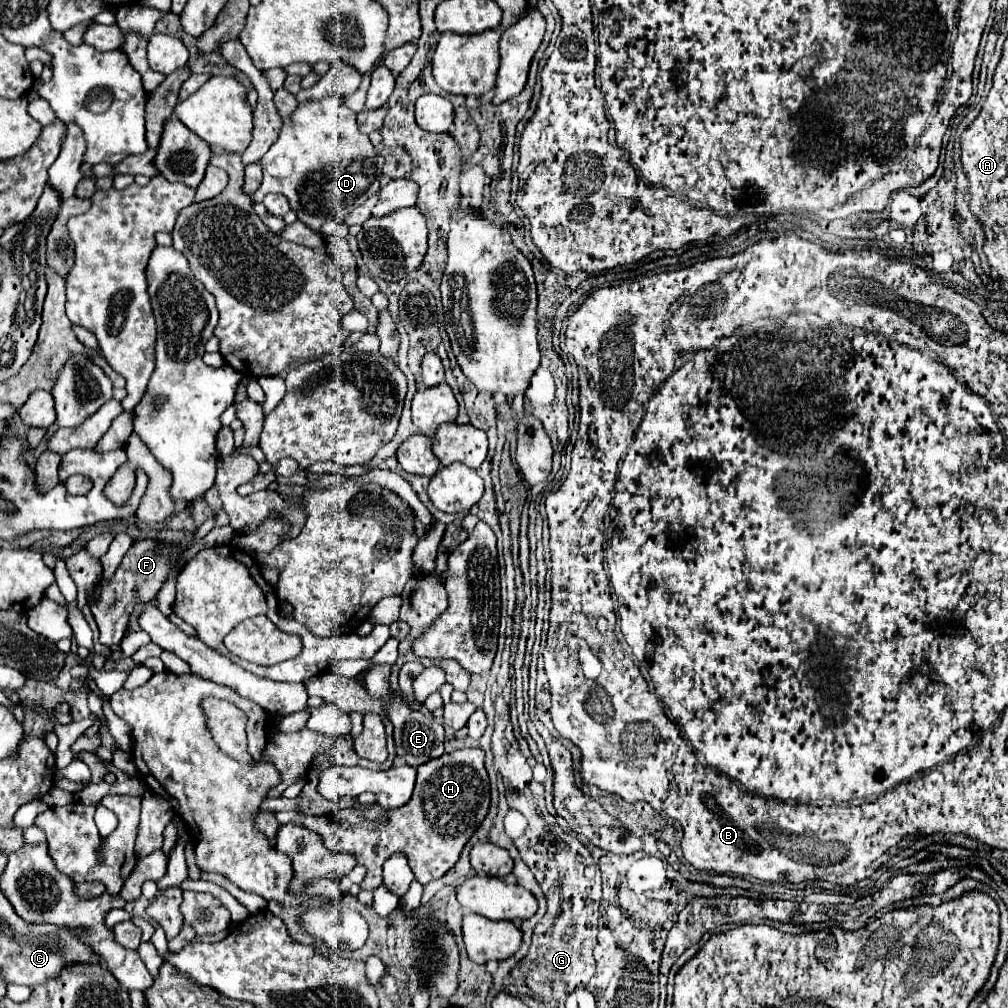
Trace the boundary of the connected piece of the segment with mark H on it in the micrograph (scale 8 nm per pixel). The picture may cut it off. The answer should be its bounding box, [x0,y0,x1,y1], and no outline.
[293,747,491,891]

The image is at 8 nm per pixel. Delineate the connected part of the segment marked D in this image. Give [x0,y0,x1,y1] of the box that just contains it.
[251,95,383,231]

